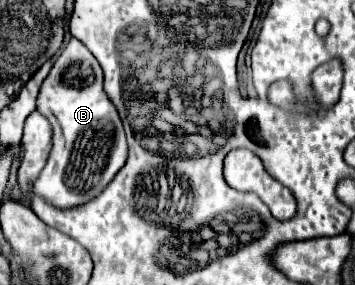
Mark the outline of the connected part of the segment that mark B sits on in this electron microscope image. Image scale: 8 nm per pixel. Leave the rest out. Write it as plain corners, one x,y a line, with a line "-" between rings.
72,38
68,46
62,50
62,54
58,56
58,60
54,62
50,74
42,82
36,108
52,126
52,150
32,192
36,196
40,194
44,200
48,200
48,204
56,208
74,208
74,206
86,204
88,200
94,200
110,184
110,180
118,174
118,170
126,164
128,148
126,148
122,120
114,104
110,102
108,94
104,92
102,68
98,60
92,56
92,52
80,40

